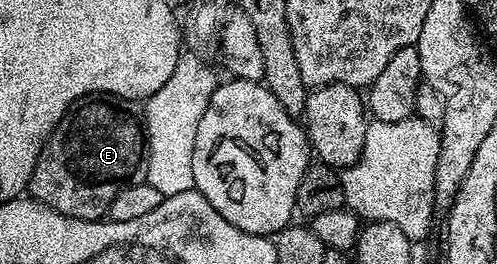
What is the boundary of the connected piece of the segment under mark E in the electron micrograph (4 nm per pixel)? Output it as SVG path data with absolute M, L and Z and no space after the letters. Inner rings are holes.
M105 93L85 95L67 109L48 137L30 178L29 198L37 199L39 203L73 219L101 220L109 212L116 193L120 193L131 183L146 182L149 156L150 145L146 141L144 107L141 102L119 99L117 95Z

